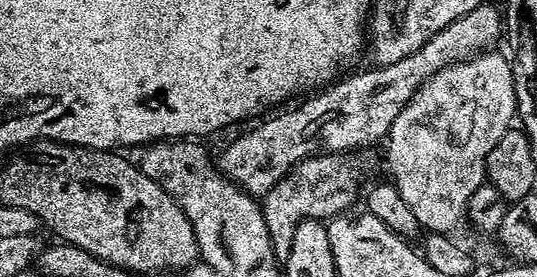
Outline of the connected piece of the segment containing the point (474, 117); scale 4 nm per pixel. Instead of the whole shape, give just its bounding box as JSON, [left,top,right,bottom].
[384,51,518,234]

